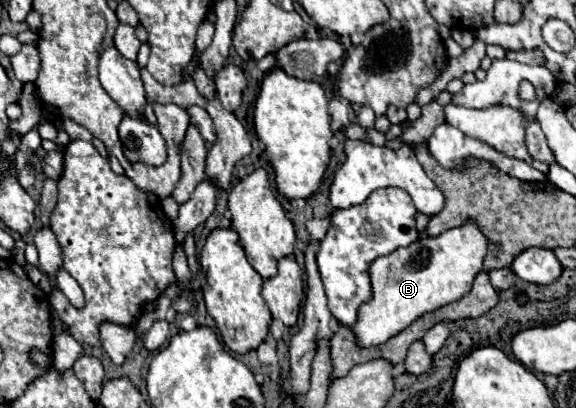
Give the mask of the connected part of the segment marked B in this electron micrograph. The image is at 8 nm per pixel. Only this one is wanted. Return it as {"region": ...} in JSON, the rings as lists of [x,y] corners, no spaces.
{"region":[[[474,219],[448,229],[438,237],[424,237],[390,255],[378,257],[370,269],[372,301],[360,307],[360,317],[352,327],[362,347],[376,347],[388,337],[406,329],[416,317],[460,299],[472,287],[474,277],[482,271],[488,249],[488,237]]]}

